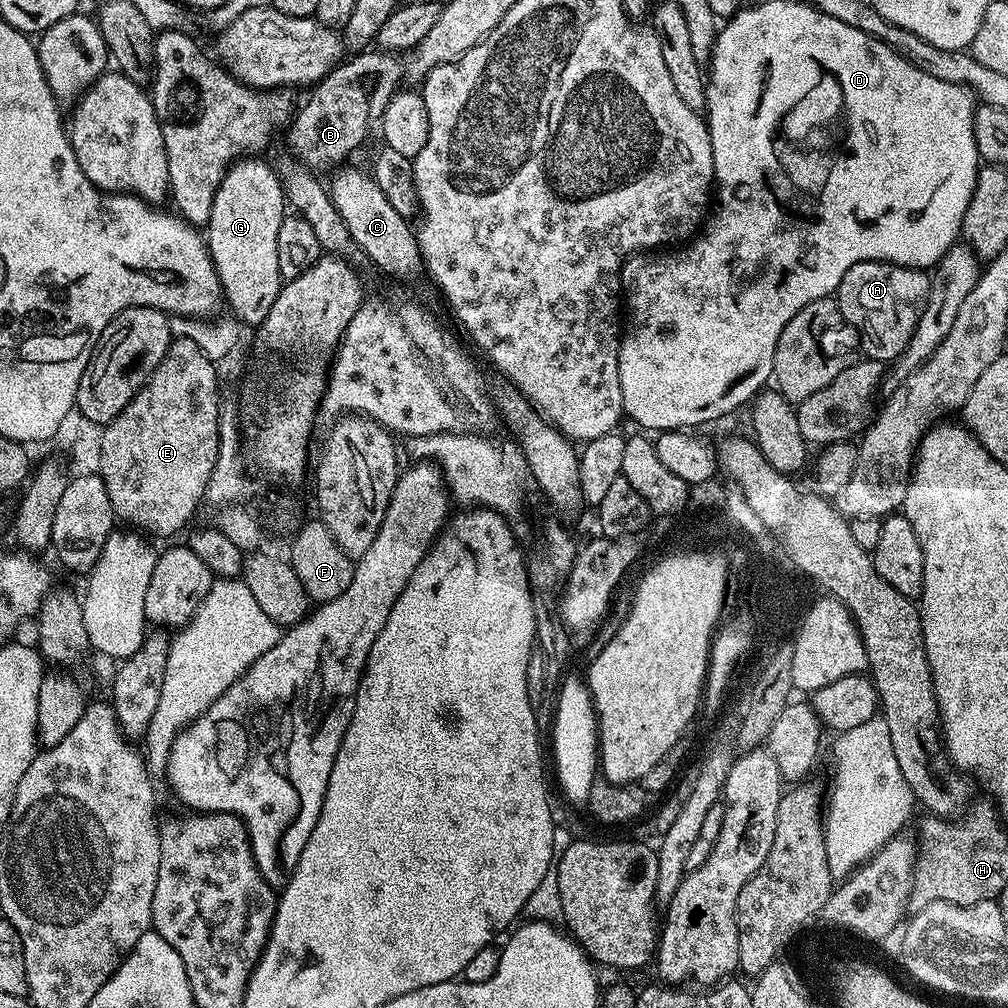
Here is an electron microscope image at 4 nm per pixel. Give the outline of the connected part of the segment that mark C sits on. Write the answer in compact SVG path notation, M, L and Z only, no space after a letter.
M337 167L331 173L330 195L338 214L342 214L342 222L346 222L346 230L350 230L361 252L388 276L412 276L421 271L420 248L416 245L413 225L408 225L406 217L390 206L367 171L348 167Z

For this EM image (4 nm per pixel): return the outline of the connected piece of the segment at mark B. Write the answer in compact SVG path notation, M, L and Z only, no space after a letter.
M360 50L357 51L355 54L349 55L352 56L345 59L343 62L336 65L335 68L332 68L328 71L326 75L321 80L317 80L314 87L311 89L312 97L309 98L308 101L305 102L304 105L299 108L298 111L291 117L290 123L287 125L288 128L288 144L290 147L291 155L297 157L301 163L307 166L308 169L311 170L321 170L320 168L328 168L327 170L333 169L335 166L340 166L345 163L344 160L347 158L348 155L351 154L352 151L355 150L356 147L359 146L360 143L363 142L364 139L368 136L368 127L372 124L372 111L383 109L384 105L388 103L389 100L392 99L393 96L396 95L398 91L398 87L400 85L400 79L403 81L406 76L406 68L405 65L402 63L402 60L399 55L393 54L391 51L383 51L383 50Z

